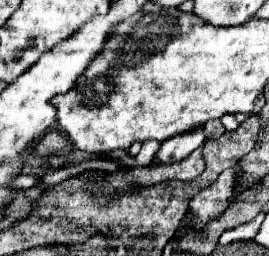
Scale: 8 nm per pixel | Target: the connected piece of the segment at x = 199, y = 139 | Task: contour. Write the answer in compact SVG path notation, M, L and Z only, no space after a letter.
M200 125L198 129L192 129L184 135L176 135L168 141L162 143L160 151L156 153L154 157L154 163L160 165L160 163L168 163L168 159L172 161L182 161L184 157L188 157L194 149L198 149L202 143L206 141L206 135L204 135L204 125Z

